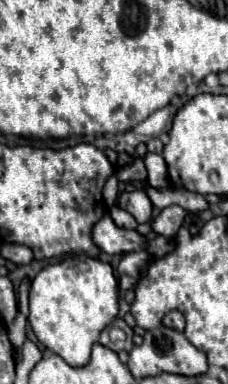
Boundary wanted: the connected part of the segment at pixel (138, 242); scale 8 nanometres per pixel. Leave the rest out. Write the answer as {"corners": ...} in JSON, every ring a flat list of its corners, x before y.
{"corners":[[108,211,104,213,104,217,98,223,92,225,92,241,100,251,110,253,110,255,132,253,138,249,146,249,146,245,148,245,140,233,116,227]]}

